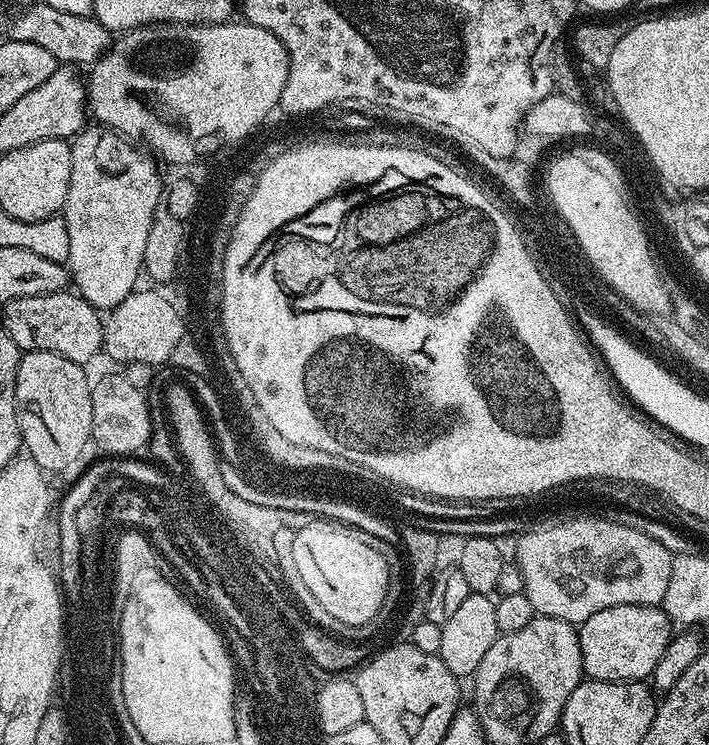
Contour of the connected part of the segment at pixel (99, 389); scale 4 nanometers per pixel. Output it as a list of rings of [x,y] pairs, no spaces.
[[[123,374],[104,376],[92,384],[92,439],[102,453],[112,458],[132,458],[152,440],[152,412],[148,409],[149,397],[139,392]]]

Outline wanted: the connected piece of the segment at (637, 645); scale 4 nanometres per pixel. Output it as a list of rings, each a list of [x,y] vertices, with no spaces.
[[[650,604],[603,608],[594,618],[586,618],[578,631],[584,674],[590,680],[647,681],[654,666],[658,666],[658,658],[662,658],[662,650],[666,650],[674,635],[673,625],[663,607]]]

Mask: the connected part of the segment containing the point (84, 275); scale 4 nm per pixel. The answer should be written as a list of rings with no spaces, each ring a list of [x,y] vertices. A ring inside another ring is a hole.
[[[88,126],[83,129],[71,141],[72,161],[70,162],[70,190],[66,194],[66,202],[62,209],[62,215],[66,222],[66,230],[70,233],[70,254],[66,265],[71,283],[75,291],[86,302],[90,302],[97,310],[111,310],[117,308],[131,292],[137,291],[136,279],[141,279],[146,254],[146,238],[150,235],[150,222],[154,218],[154,210],[160,201],[162,183],[160,184],[160,172],[156,169],[157,161],[147,151],[141,150],[135,143],[129,142],[119,132],[103,126]]]

